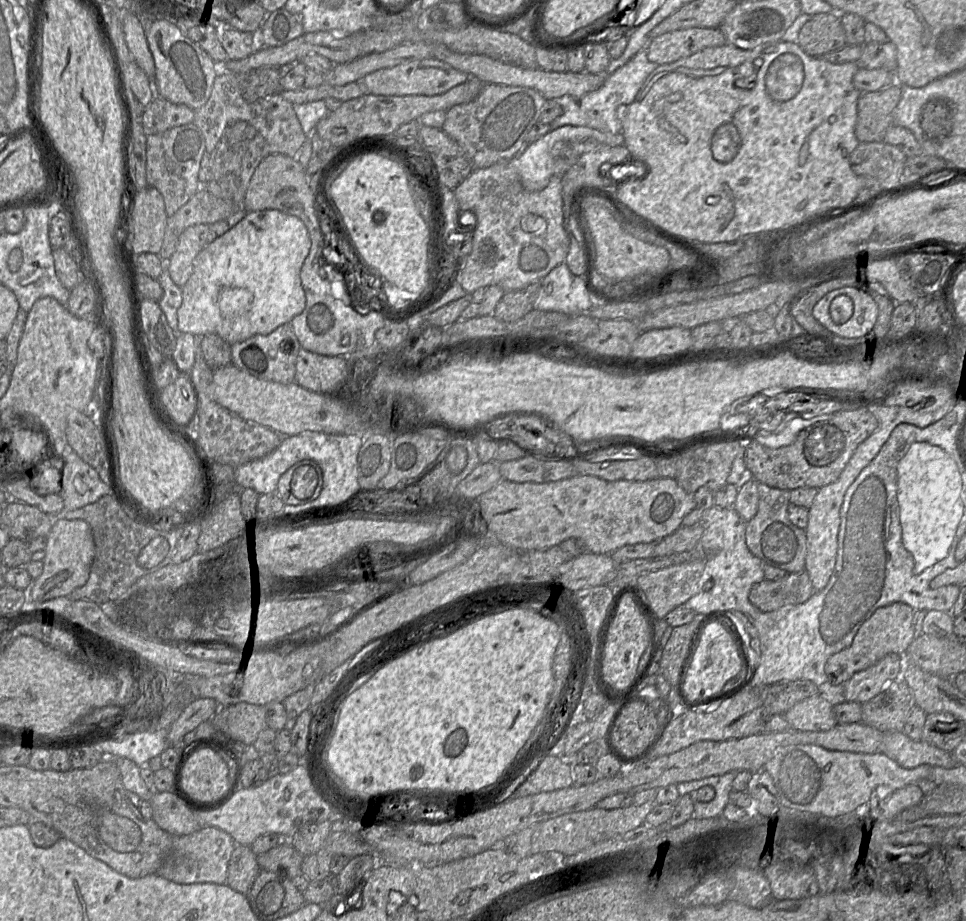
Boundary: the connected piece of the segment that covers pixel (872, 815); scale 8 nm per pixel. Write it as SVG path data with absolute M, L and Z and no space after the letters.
M916 784L900 789L876 788L868 802L868 821L891 820L924 797Z

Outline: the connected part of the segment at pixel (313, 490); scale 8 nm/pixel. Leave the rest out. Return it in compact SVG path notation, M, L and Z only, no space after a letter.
M305 459L295 463L281 475L277 493L289 505L299 505L315 500L323 485L323 474L317 462Z

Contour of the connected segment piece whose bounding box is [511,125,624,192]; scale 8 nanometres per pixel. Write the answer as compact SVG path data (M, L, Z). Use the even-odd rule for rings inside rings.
M565 125L551 130L536 142L526 145L511 160L520 175L523 187L528 191L536 192L543 190L553 175L564 175L582 154L599 147L620 145L624 145L622 133L612 134L590 127Z

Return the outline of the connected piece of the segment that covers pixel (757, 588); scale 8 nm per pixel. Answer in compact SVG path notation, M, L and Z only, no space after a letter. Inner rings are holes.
M801 571L788 573L780 580L764 579L754 584L749 593L749 600L762 612L770 612L786 605L802 604L814 593L808 573Z

